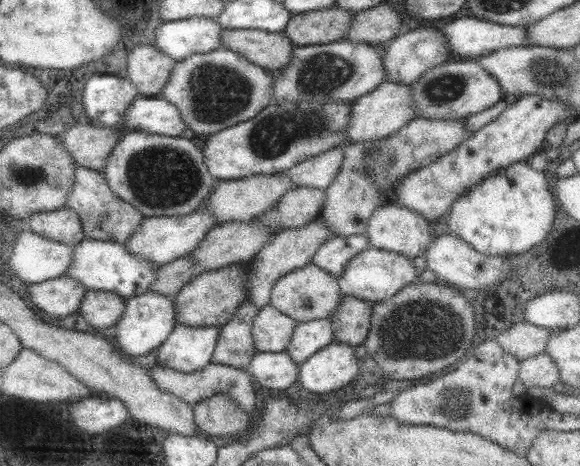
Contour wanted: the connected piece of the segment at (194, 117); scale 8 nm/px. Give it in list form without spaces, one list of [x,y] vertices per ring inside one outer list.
[[[217,48],[204,54],[191,54],[177,61],[163,86],[160,97],[177,107],[188,134],[213,134],[253,118],[272,103],[271,86],[274,72],[249,63],[227,48]]]

